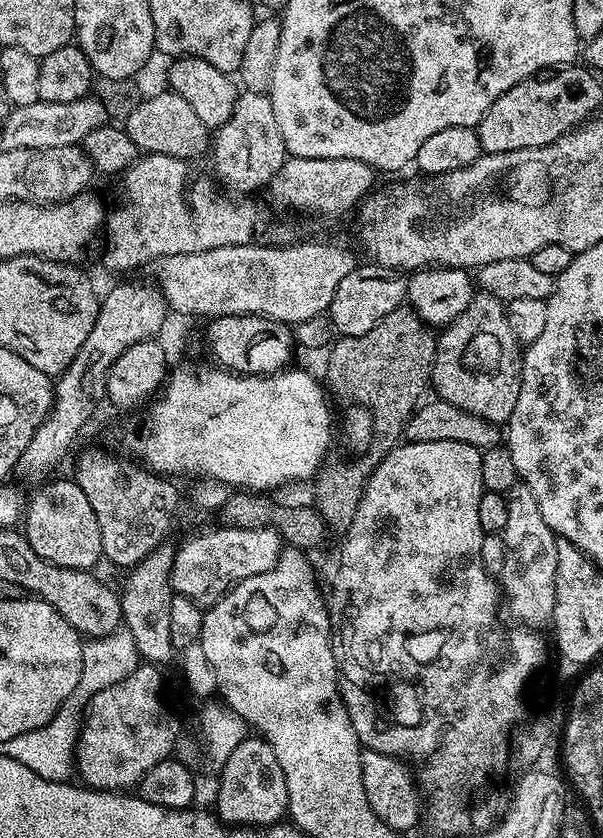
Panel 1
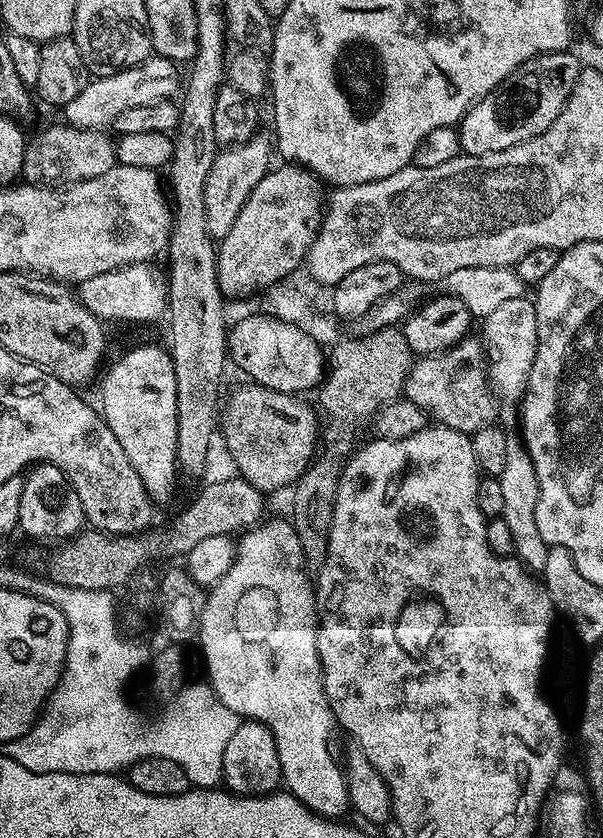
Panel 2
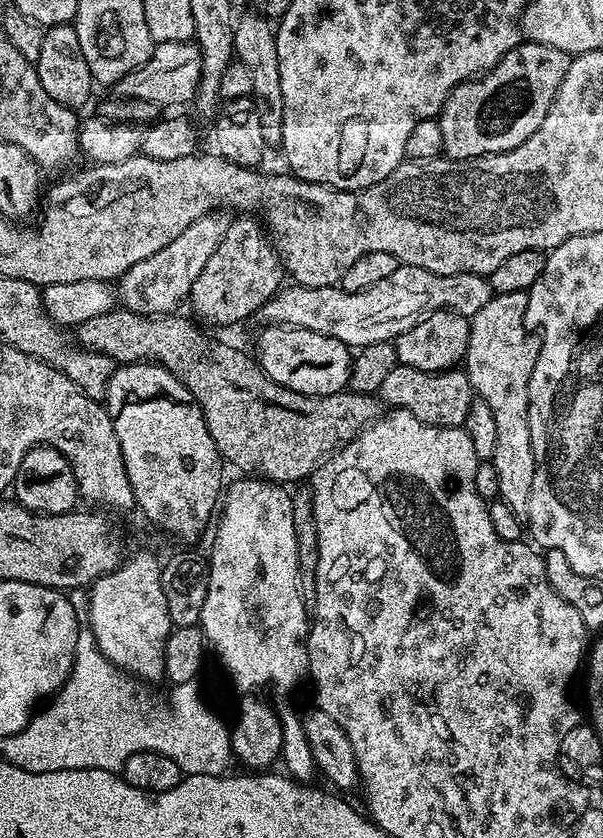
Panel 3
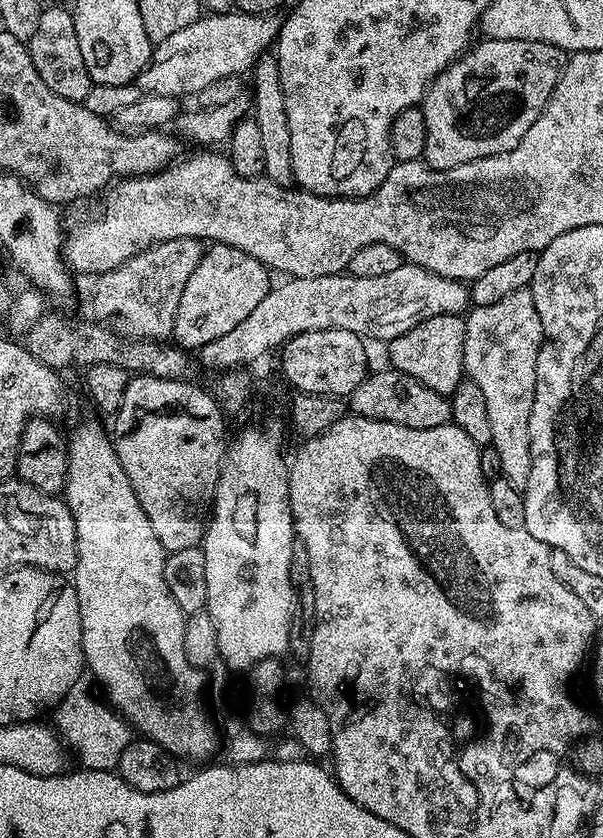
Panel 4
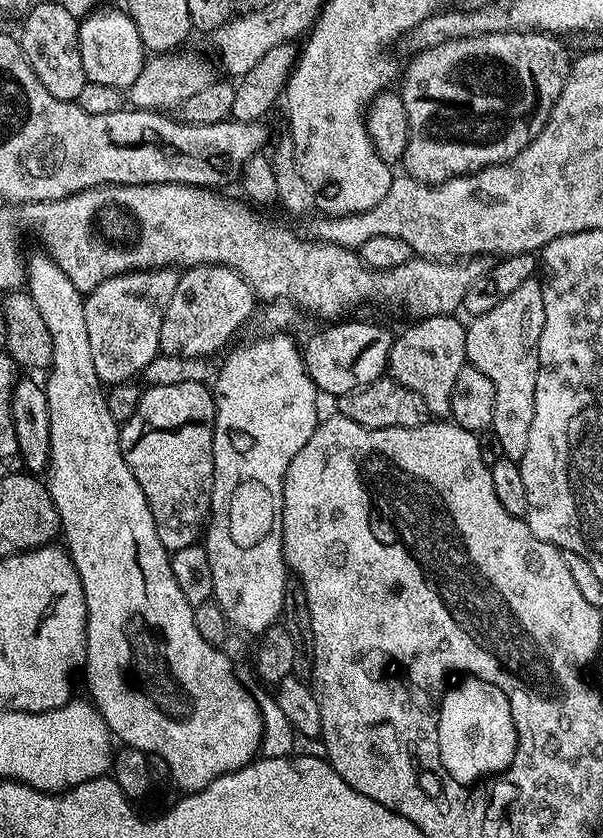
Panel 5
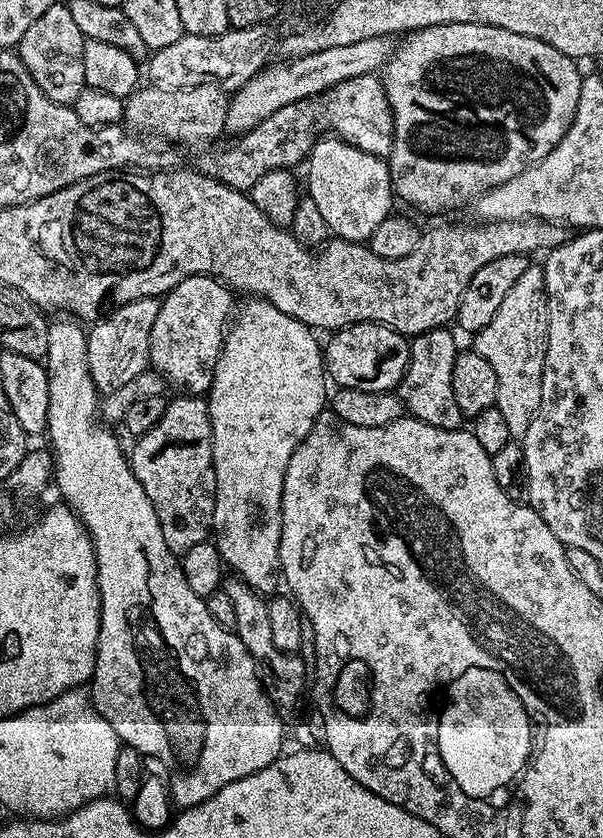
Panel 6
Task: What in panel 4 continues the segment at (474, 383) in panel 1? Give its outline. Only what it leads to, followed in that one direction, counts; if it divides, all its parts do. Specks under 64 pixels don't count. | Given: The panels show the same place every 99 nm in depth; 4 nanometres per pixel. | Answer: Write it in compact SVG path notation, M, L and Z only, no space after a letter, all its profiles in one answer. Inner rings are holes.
M391 366L385 369L385 372L373 371L365 376L364 381L353 390L350 403L355 415L394 422L398 426L410 426L414 430L430 430L451 421L452 402L449 397L430 390L430 386L422 386L422 382L397 372Z

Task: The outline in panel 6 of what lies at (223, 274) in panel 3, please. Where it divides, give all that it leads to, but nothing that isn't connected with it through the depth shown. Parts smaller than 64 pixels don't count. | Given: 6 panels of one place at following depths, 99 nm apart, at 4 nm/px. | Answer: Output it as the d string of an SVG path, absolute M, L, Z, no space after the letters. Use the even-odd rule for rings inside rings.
M205 274L178 282L160 300L158 318L154 318L154 330L150 330L151 367L184 394L206 394L212 389L214 370L234 312L233 289L216 279L215 275Z

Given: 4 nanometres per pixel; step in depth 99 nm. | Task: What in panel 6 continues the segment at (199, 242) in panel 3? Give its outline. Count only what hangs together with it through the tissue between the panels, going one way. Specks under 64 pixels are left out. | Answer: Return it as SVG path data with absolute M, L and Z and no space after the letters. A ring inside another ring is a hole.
M143 296L115 305L108 317L105 315L97 319L87 329L88 369L97 392L103 394L119 390L121 386L126 386L126 382L138 378L138 374L149 371L150 330L154 330L154 318L158 318L159 309L160 300L157 297Z

